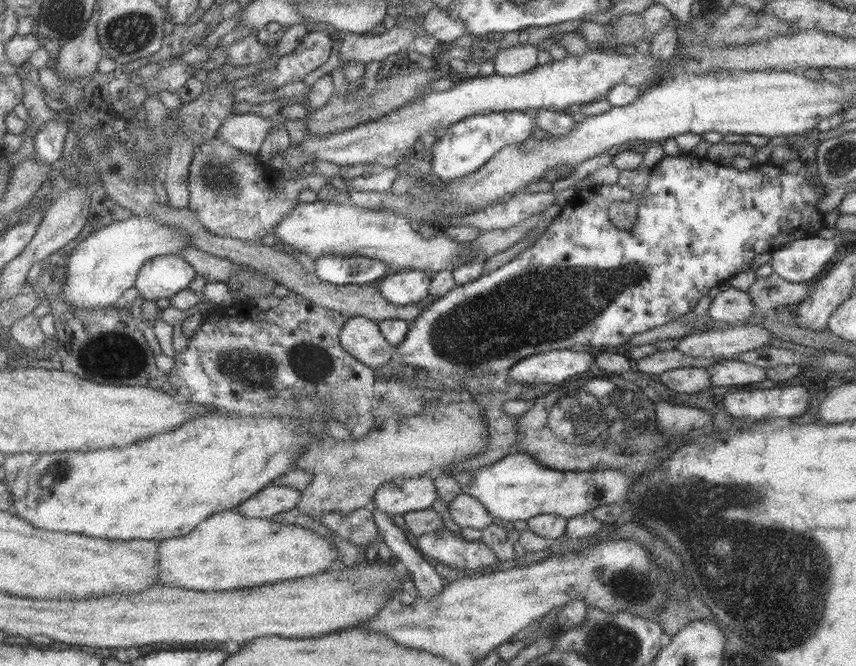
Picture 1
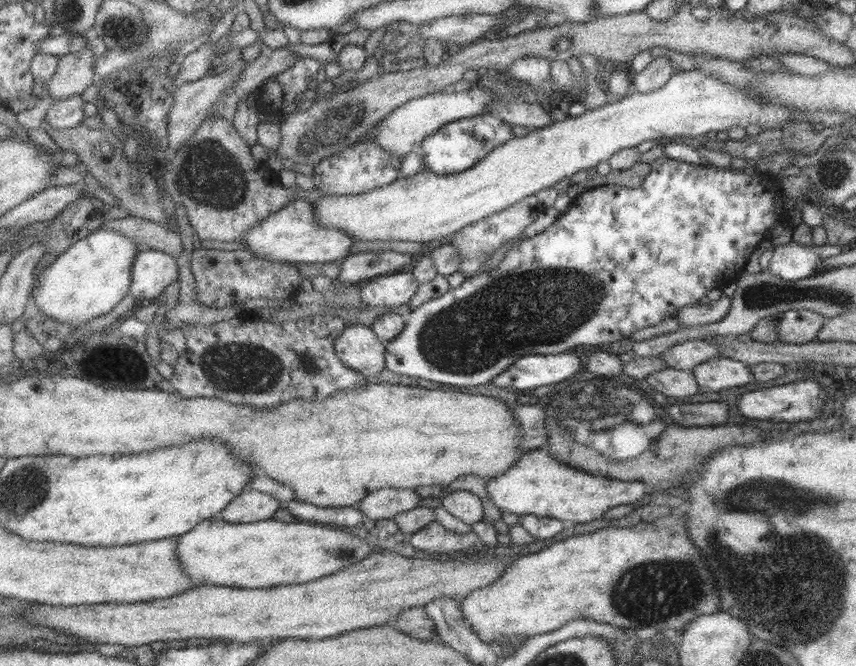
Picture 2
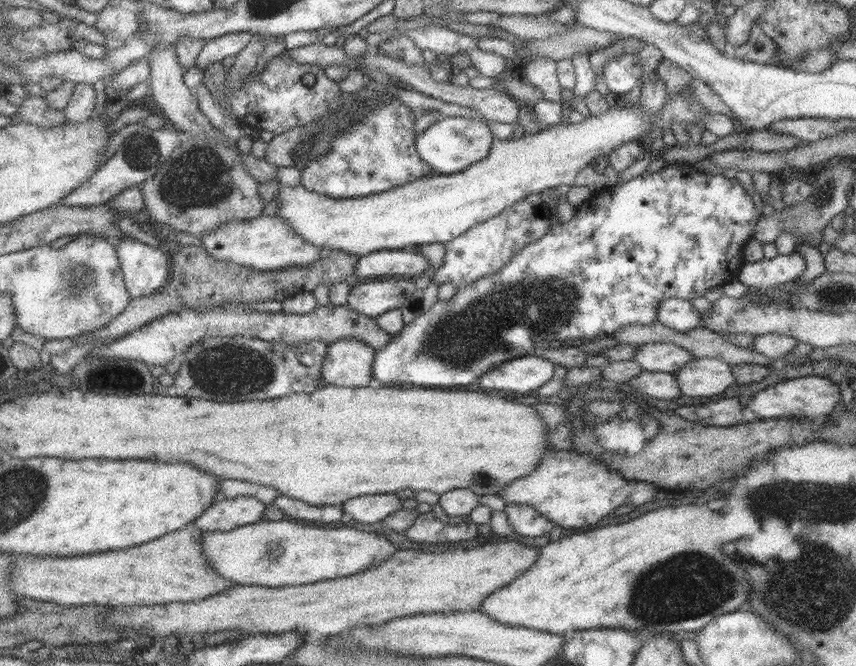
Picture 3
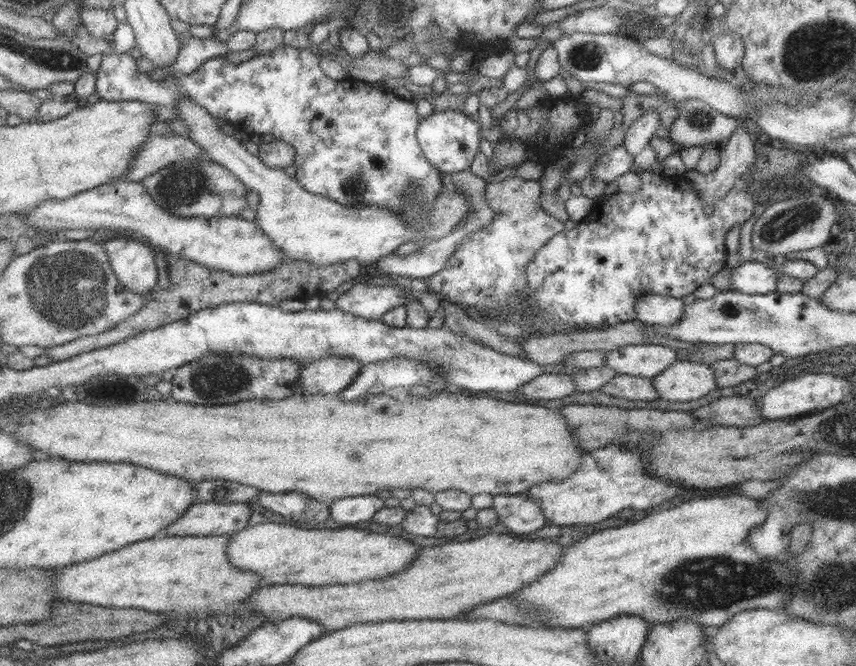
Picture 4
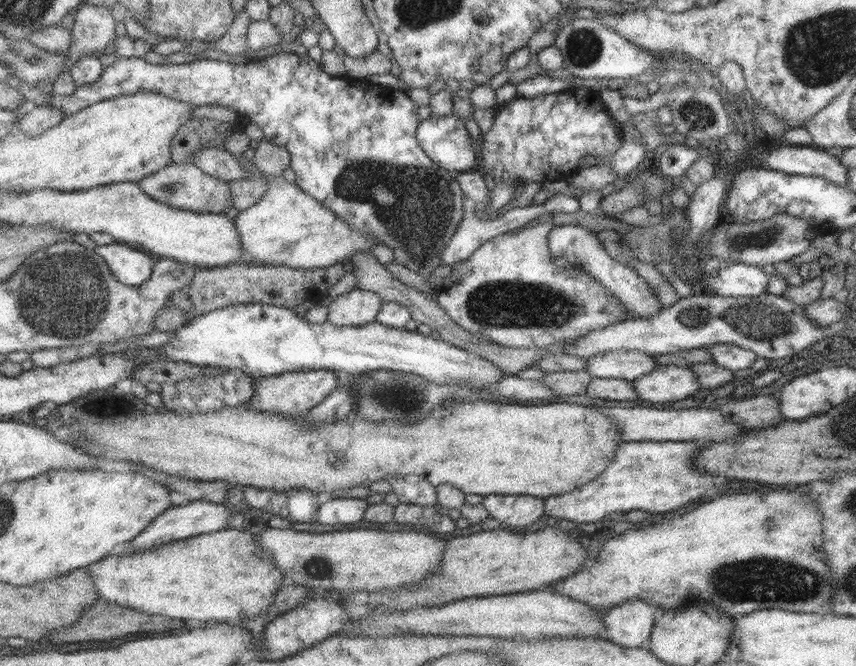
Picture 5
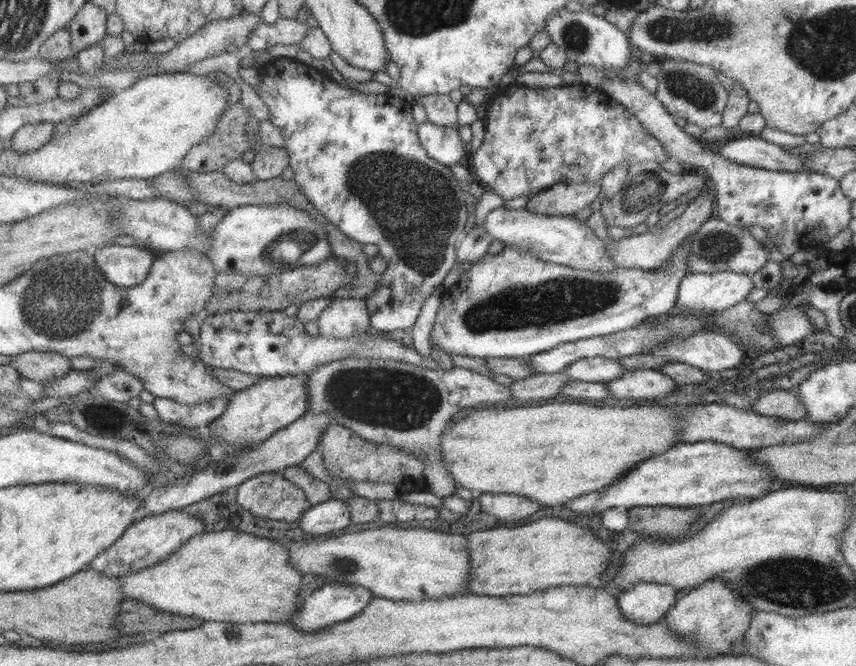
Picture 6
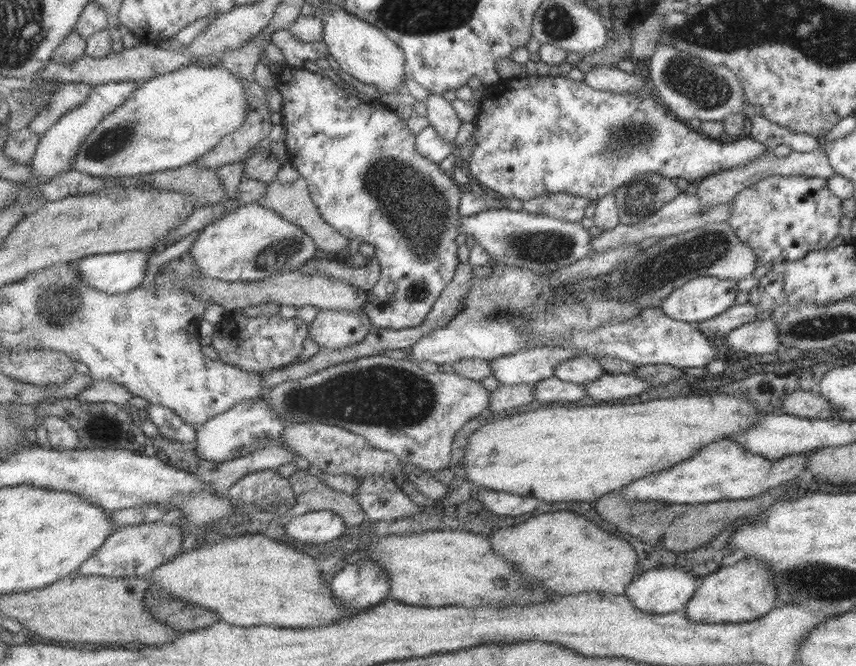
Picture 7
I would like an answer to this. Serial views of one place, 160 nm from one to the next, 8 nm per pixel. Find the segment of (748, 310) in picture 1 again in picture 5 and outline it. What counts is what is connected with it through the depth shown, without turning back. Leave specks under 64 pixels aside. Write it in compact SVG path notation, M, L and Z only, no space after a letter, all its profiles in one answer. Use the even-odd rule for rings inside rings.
M555 225L548 234L546 249L550 256L561 256L569 264L580 264L584 272L609 289L626 306L629 316L649 318L661 308L649 285L637 277L635 271L611 258L596 239L596 232L585 225Z

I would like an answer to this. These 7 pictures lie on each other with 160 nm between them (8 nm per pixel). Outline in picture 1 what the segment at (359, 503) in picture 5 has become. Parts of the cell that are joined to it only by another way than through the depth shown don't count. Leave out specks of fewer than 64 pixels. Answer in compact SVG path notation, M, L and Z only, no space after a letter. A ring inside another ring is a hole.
M427 474L385 483L376 492L373 505L391 516L431 508L437 499L433 480L434 475Z

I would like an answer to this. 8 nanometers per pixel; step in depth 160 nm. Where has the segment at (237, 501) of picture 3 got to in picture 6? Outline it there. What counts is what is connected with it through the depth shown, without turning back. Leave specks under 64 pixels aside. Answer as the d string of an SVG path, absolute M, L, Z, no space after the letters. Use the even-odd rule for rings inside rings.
M171 510L161 515L142 515L137 522L127 528L124 535L112 547L93 560L89 569L109 577L143 571L169 558L193 537L203 533L204 528L200 518L185 513L185 510Z

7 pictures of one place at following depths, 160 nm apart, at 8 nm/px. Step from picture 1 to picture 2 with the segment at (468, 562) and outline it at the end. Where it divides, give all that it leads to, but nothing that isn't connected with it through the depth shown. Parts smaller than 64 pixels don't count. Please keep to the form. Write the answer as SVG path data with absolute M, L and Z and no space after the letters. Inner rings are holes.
M435 519L412 533L410 543L413 548L425 552L448 553L456 550L465 552L475 548L483 550L479 537L473 531L457 534L445 529Z

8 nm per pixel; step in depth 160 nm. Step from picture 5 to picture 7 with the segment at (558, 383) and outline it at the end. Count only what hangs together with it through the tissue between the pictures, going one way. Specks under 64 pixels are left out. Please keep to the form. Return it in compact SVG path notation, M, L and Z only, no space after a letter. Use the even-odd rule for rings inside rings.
M503 384L488 392L487 417L497 417L509 408L517 408L533 401L532 384Z

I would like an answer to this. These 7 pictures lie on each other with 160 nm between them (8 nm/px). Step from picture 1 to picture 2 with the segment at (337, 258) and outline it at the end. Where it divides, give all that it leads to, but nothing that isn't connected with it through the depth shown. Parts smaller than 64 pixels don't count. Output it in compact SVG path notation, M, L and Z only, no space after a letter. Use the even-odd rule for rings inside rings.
M367 251L359 254L349 254L340 264L338 280L358 285L365 280L377 276L389 276L401 271L411 271L416 255L401 252Z

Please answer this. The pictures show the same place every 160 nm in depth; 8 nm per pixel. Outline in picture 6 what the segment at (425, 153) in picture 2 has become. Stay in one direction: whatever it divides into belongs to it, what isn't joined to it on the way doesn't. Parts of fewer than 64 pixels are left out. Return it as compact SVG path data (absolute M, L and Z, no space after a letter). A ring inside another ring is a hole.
M423 122L416 128L420 144L433 160L450 167L460 163L464 156L465 144L459 139L458 126L437 126Z

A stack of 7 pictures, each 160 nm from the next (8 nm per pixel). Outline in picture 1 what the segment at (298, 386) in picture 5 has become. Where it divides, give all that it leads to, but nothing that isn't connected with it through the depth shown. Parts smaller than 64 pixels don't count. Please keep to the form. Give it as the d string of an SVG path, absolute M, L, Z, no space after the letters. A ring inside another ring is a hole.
M366 316L349 318L340 339L349 354L371 368L389 364L396 352L396 346L387 340L378 321Z

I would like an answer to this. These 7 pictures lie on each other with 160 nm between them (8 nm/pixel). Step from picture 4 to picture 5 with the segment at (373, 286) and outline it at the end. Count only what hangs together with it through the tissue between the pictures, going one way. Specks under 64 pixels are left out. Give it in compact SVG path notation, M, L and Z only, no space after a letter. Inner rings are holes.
M354 288L331 301L327 319L335 326L364 326L377 321L384 302L376 292Z

